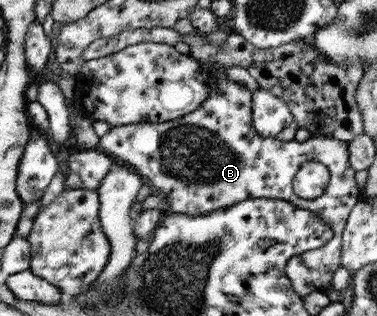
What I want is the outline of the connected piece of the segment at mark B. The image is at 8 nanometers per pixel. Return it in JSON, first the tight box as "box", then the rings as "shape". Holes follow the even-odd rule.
{"box":[99,63,361,297],"shape":[[[216,63],[201,65],[206,74],[214,79],[214,87],[210,91],[209,98],[197,110],[194,110],[194,113],[168,122],[136,122],[132,125],[110,128],[105,136],[99,138],[102,152],[108,154],[114,161],[132,168],[156,193],[166,193],[170,199],[169,210],[175,214],[194,216],[212,214],[256,198],[284,199],[293,206],[313,211],[318,218],[333,227],[333,238],[319,249],[297,254],[288,262],[288,268],[285,271],[292,280],[293,289],[303,297],[311,292],[327,292],[332,288],[331,280],[334,273],[341,266],[341,242],[344,240],[345,226],[348,224],[349,215],[361,197],[358,184],[354,179],[356,171],[350,166],[349,144],[336,138],[326,138],[324,134],[311,136],[306,142],[296,140],[281,142],[275,137],[264,138],[264,136],[258,135],[256,128],[253,127],[253,94],[244,86],[230,80],[226,67],[220,67]],[[310,161],[325,163],[332,175],[328,191],[315,200],[300,198],[293,186],[298,169]]]}

